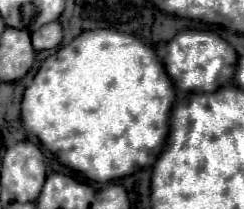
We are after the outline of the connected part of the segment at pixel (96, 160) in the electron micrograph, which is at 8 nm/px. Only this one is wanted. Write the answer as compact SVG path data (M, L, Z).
M87 30L41 64L33 84L23 94L21 118L25 130L37 136L61 164L86 180L113 182L133 174L137 168L155 164L169 132L167 116L173 100L173 84L153 48L119 30Z

